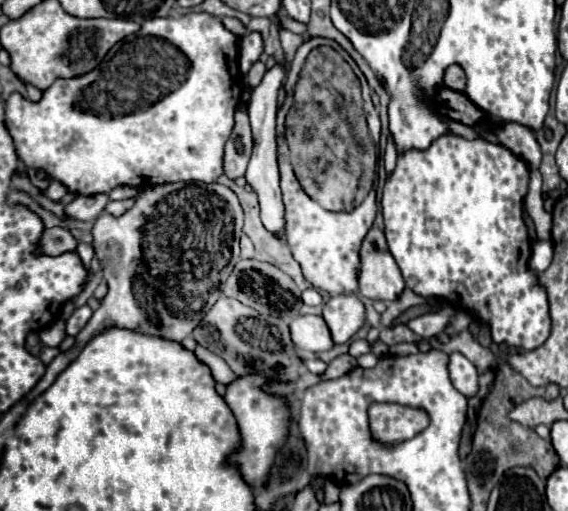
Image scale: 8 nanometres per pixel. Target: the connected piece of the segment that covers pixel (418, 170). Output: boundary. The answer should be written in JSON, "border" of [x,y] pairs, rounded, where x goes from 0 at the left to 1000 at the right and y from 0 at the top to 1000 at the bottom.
{"border":[[[783,260],[776,268],[769,268],[752,292],[738,295],[738,292],[717,292],[710,299],[699,303],[699,323],[692,331],[692,339],[685,339],[681,358],[674,366],[674,389],[671,389],[671,405],[674,405],[674,425],[678,425],[678,464],[681,464],[681,479],[685,491],[692,499],[692,507],[699,511],[713,558],[741,577],[741,581],[776,581],[787,585],[790,593],[819,605],[822,613],[836,616],[840,624],[847,624],[850,632],[857,632],[864,640],[864,663],[871,671],[893,671],[900,679],[914,679],[924,687],[938,687],[945,679],[952,679],[963,659],[970,656],[970,616],[967,616],[967,581],[960,562],[949,550],[949,534],[938,530],[931,523],[931,507],[935,507],[935,479],[931,479],[931,460],[928,460],[928,440],[921,429],[921,393],[931,370],[931,331],[928,319],[910,307],[900,292],[879,284],[879,280],[864,280],[854,268],[840,268],[840,272],[819,272],[812,264],[798,264],[798,260]]]}

